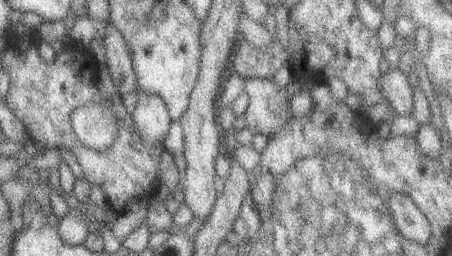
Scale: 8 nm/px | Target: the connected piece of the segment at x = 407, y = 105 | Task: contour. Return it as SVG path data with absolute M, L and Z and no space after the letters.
M399 68L385 69L378 76L378 88L382 98L387 100L389 108L398 116L410 116L412 111L412 86Z

